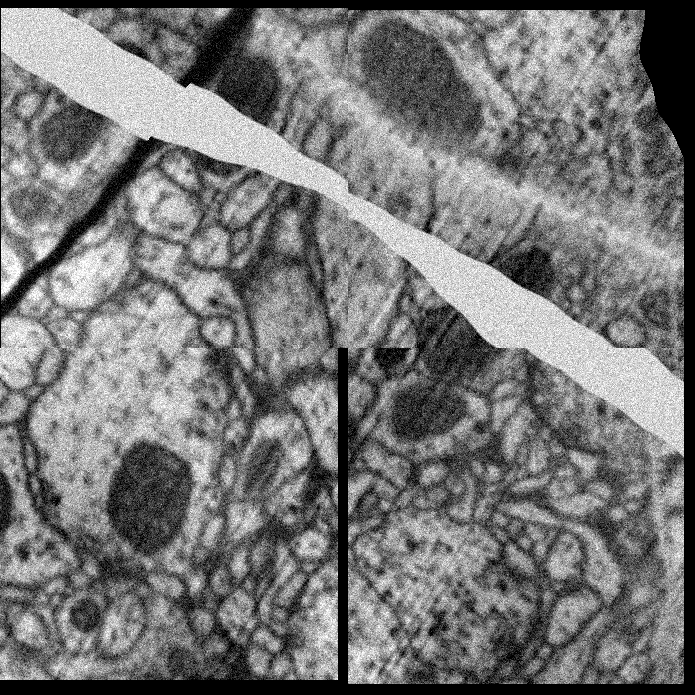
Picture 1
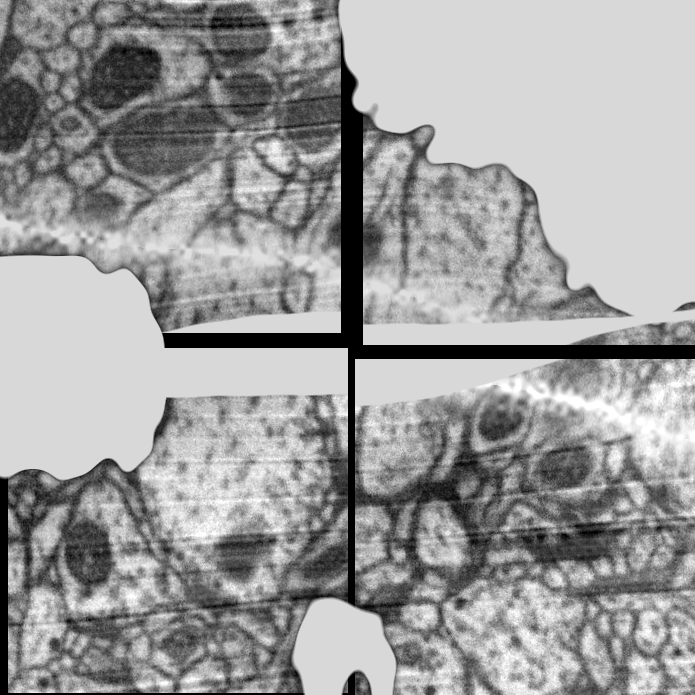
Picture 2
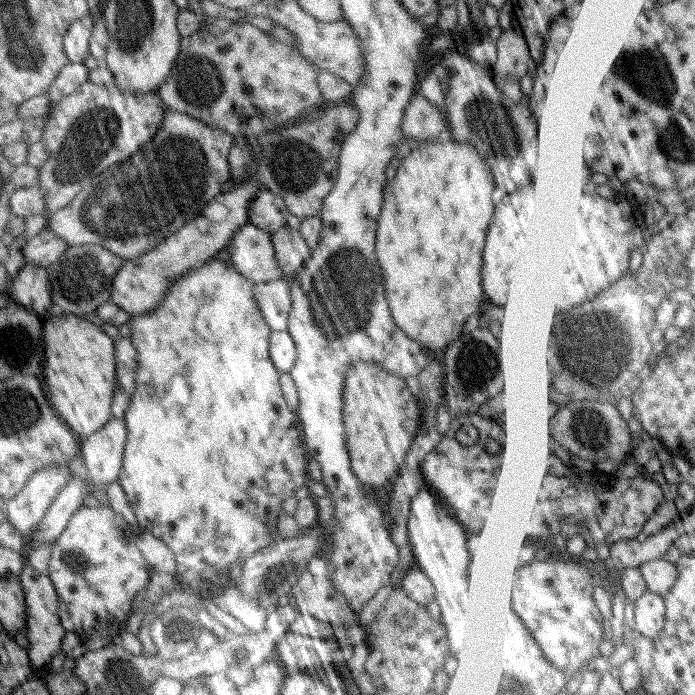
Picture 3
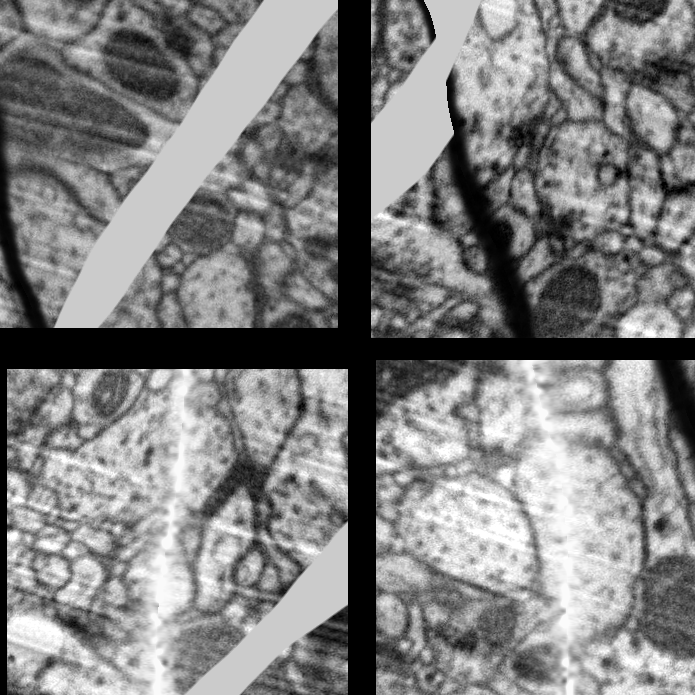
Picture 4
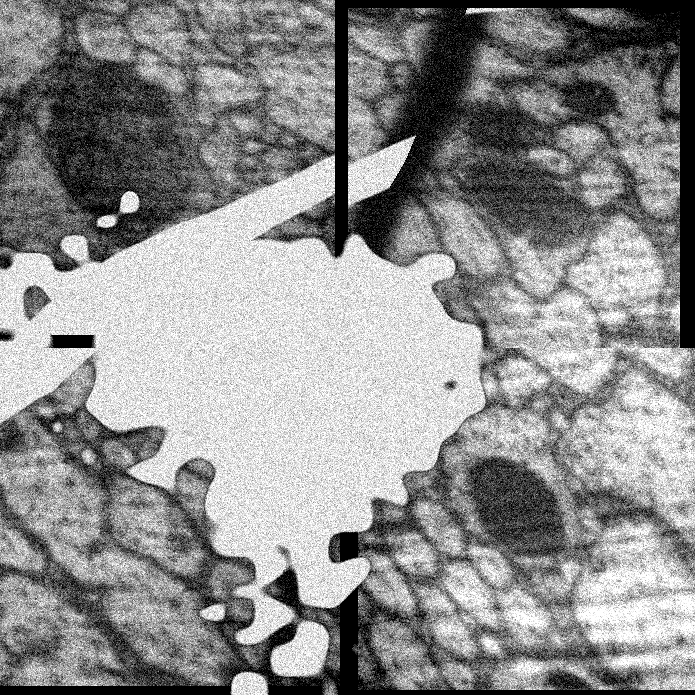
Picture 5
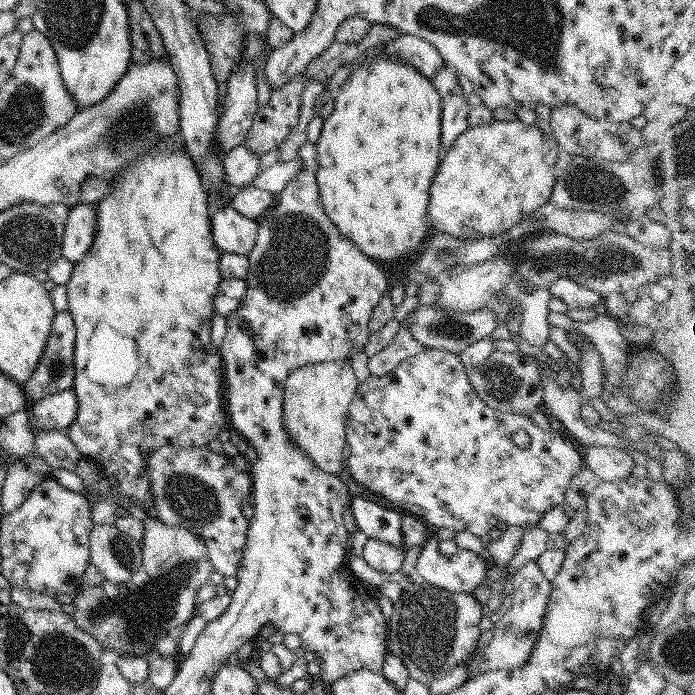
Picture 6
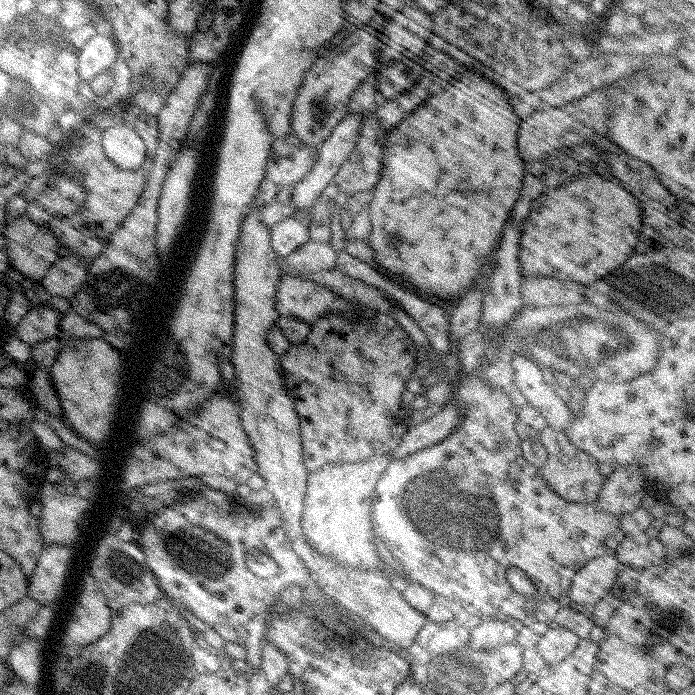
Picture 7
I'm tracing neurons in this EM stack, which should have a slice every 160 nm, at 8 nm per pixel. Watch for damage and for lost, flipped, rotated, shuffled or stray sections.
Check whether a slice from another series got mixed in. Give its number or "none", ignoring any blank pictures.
5

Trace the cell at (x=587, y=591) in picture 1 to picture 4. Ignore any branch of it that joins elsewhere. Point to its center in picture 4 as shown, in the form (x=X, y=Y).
(x=52, y=570)

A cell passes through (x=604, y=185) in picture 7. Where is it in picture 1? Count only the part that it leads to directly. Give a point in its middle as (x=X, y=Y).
(x=483, y=208)

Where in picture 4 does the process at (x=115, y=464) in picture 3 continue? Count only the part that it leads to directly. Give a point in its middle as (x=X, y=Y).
(x=580, y=106)

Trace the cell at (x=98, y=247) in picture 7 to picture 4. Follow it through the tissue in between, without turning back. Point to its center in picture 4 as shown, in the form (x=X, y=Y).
(x=139, y=58)

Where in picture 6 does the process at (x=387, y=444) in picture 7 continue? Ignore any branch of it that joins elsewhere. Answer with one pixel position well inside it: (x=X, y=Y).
(x=309, y=296)

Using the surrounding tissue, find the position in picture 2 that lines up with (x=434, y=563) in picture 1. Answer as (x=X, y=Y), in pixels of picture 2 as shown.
(x=531, y=630)

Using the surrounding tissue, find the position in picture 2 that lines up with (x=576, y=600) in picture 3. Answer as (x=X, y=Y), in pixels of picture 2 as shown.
(x=543, y=638)

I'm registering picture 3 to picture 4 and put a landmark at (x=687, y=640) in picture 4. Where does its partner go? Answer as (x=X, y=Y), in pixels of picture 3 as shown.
(x=337, y=331)

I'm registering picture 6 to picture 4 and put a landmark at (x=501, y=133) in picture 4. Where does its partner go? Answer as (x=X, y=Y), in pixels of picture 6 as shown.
(x=128, y=475)

